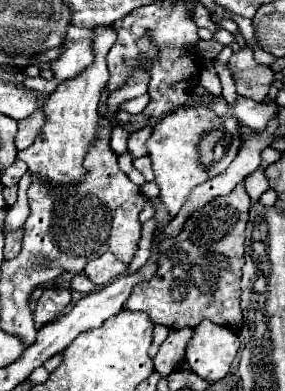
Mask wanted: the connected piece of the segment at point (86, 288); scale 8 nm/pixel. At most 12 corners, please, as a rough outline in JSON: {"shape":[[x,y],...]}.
{"shape":[[75,275],[71,289],[87,295],[95,283],[85,275]]}

